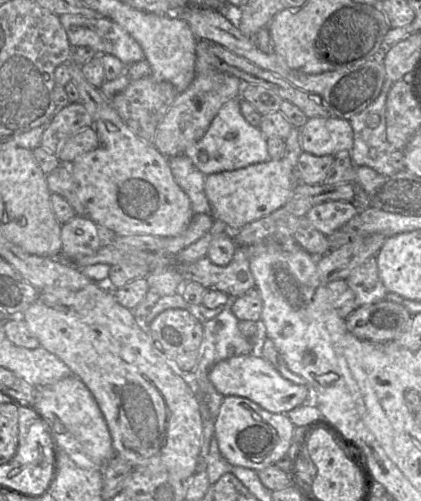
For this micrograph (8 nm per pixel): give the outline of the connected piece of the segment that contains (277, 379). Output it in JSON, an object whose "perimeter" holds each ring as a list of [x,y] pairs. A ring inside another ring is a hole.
{"perimeter":[[[258,352],[218,362],[210,369],[208,379],[215,390],[224,397],[245,397],[271,413],[286,414],[298,406],[311,402],[311,387],[308,384],[302,386],[288,381]]]}

